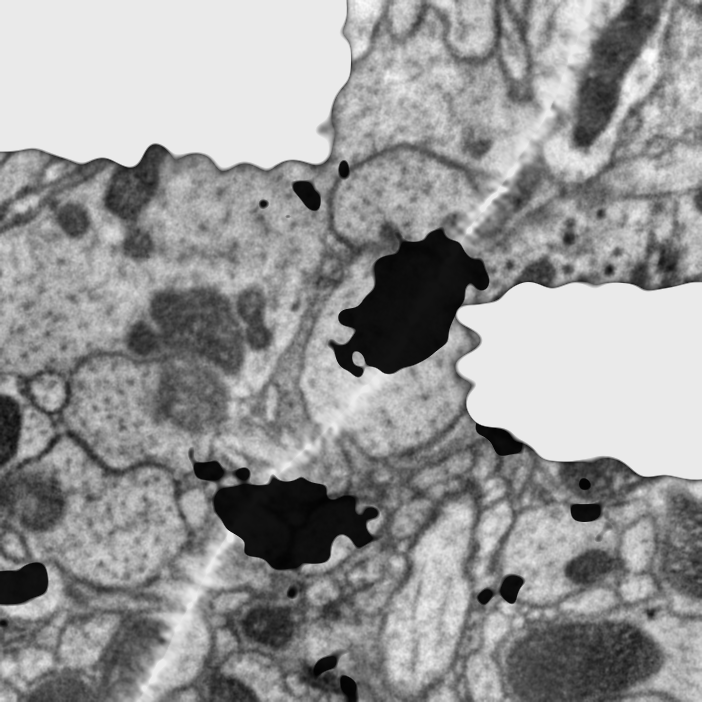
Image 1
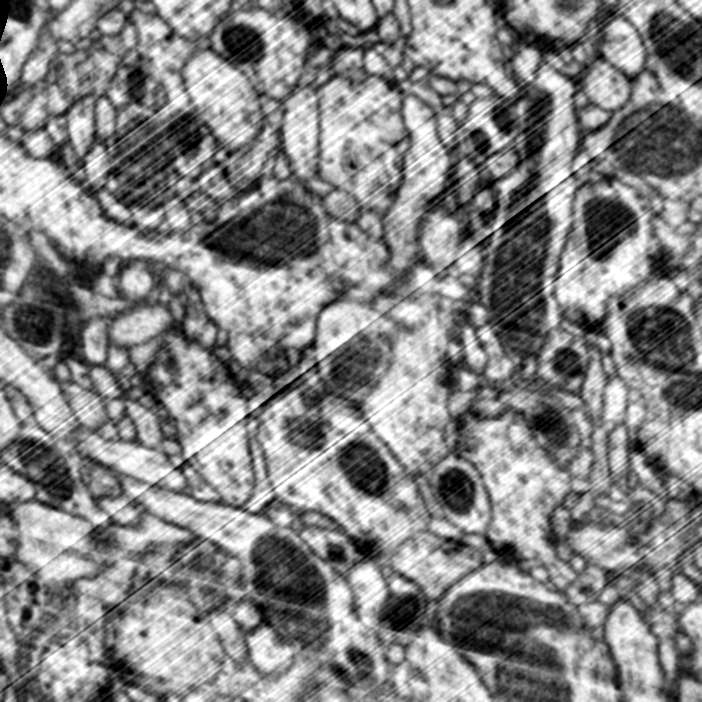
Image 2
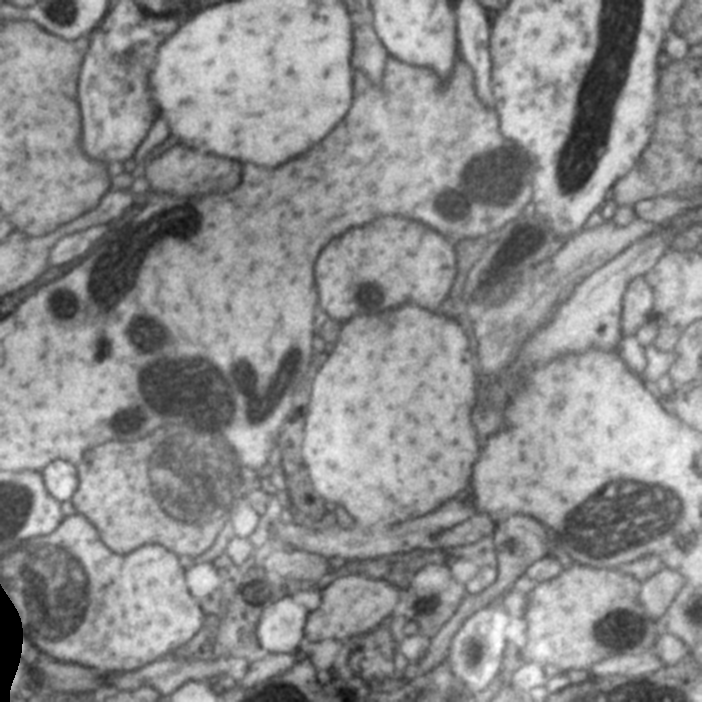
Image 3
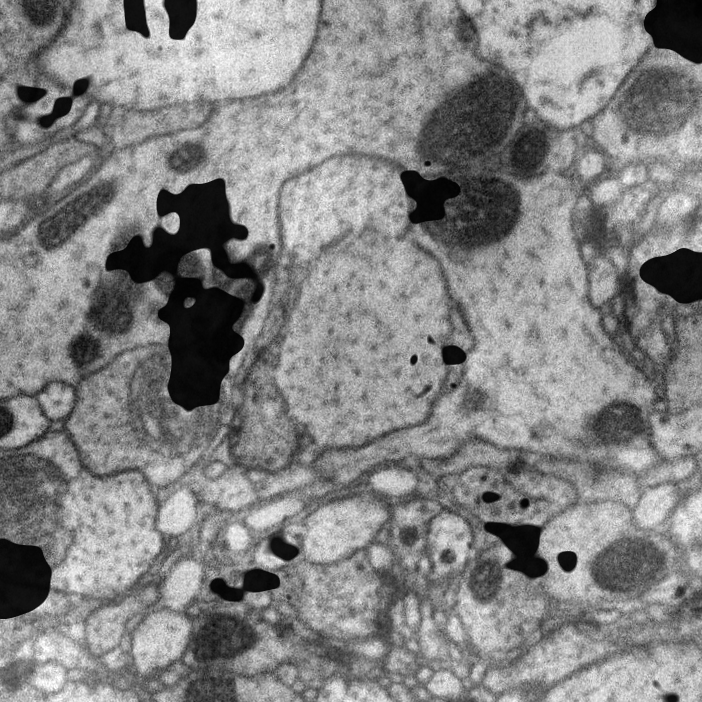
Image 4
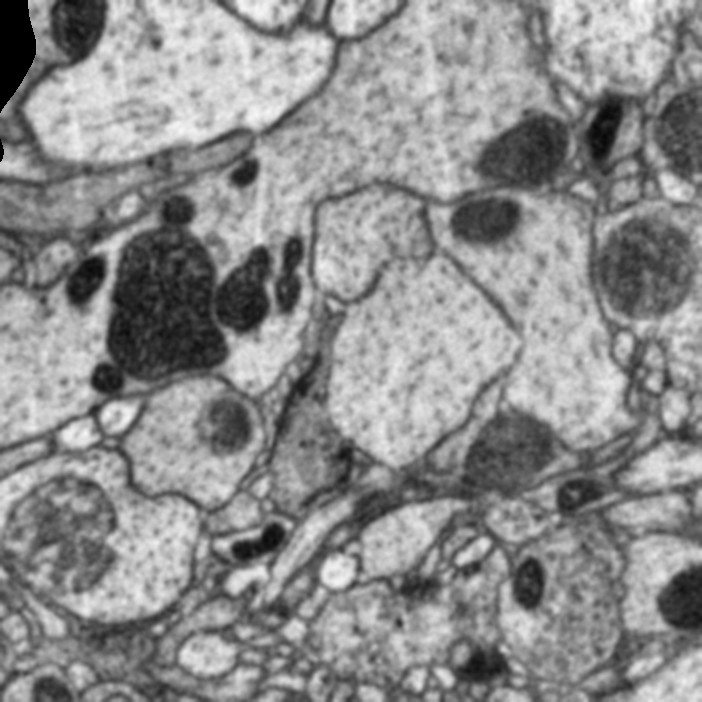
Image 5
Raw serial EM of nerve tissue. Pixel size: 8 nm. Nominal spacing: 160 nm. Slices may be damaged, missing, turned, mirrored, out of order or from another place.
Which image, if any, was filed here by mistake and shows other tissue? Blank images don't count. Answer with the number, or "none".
2

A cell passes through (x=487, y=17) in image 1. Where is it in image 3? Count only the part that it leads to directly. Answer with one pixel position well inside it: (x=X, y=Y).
(x=415, y=20)

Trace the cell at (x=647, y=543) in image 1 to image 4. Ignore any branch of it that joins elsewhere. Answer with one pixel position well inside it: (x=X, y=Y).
(x=658, y=504)

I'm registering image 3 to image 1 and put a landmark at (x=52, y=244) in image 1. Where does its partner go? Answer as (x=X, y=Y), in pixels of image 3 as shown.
(x=42, y=334)

